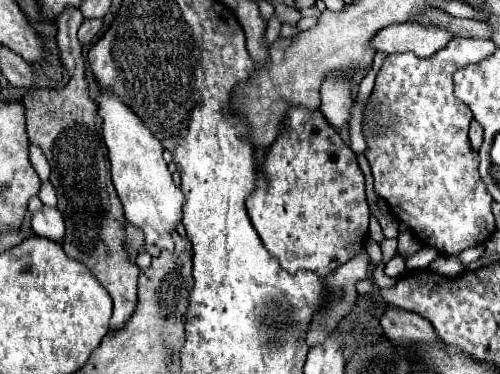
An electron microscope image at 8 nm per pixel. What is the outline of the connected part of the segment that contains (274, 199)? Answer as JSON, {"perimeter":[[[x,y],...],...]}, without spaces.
{"perimeter":[[[291,107],[281,125],[281,133],[267,149],[263,161],[257,165],[257,183],[245,201],[249,219],[259,233],[267,251],[279,259],[289,273],[299,269],[315,271],[321,277],[331,275],[337,267],[359,255],[369,227],[369,205],[365,201],[365,179],[357,157],[339,133],[325,121],[319,109]]]}

